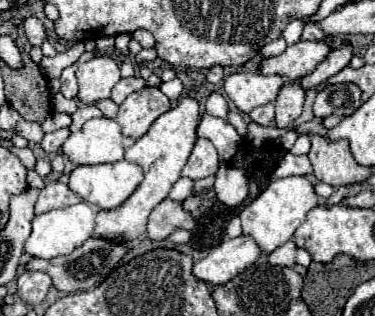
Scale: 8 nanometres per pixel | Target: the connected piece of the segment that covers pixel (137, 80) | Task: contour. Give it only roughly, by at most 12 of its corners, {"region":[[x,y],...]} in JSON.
{"region":[[142,77],[120,79],[110,99],[122,105],[130,93],[146,85]]}

